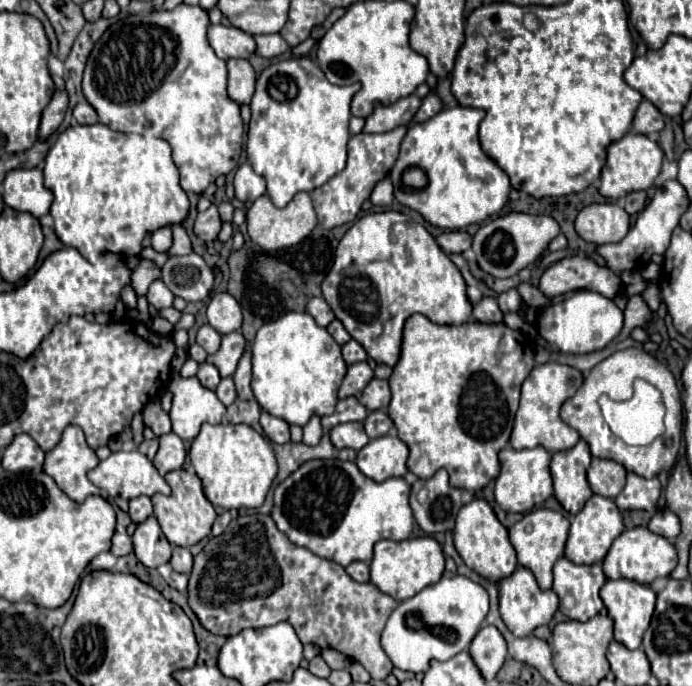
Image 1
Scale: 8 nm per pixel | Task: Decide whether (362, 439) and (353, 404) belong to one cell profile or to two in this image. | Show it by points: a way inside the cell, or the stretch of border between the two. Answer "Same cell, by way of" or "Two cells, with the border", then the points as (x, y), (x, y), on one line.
Two cells, with the border (329, 433), (330, 430), (333, 429), (333, 427), (336, 427), (341, 423), (363, 422)

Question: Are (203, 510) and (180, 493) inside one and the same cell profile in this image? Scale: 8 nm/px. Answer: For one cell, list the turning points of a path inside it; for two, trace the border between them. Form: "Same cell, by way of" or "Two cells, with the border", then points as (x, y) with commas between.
Same cell, by way of (201, 512)

